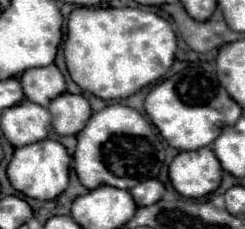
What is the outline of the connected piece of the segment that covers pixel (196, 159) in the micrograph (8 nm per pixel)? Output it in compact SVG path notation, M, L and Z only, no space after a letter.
M209 147L199 151L183 151L169 165L173 187L189 199L199 199L213 193L221 185L223 169Z

